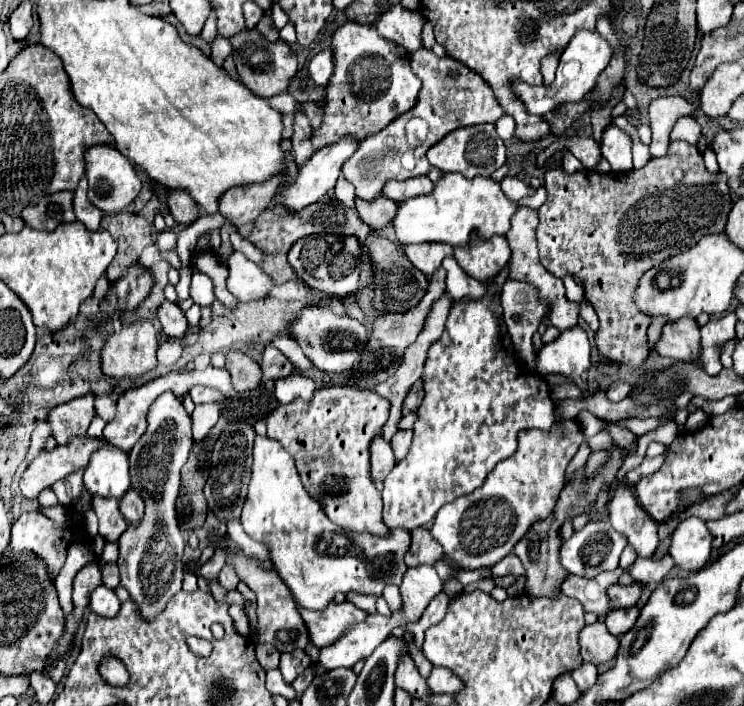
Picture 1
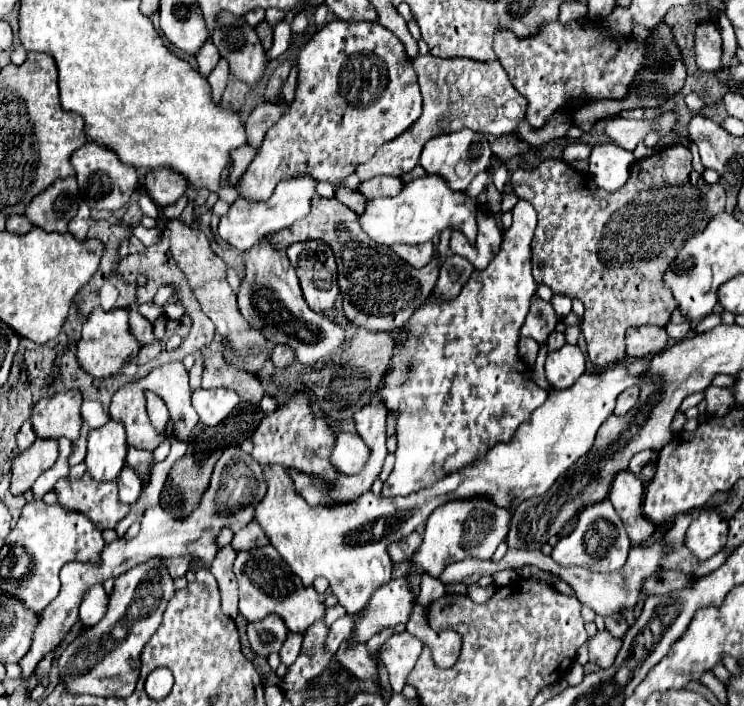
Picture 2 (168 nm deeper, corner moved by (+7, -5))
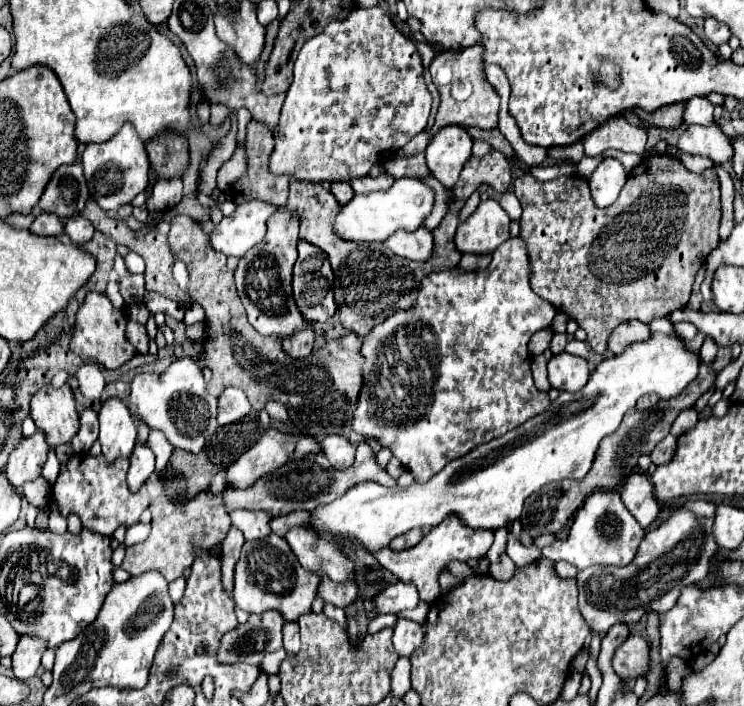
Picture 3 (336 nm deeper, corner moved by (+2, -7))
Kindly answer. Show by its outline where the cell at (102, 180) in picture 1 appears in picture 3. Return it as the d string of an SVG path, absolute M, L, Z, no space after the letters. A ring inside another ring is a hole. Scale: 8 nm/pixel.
M124 123L122 129L102 145L86 145L82 153L84 177L92 187L96 203L104 211L116 211L118 207L130 203L138 193L142 193L150 181L150 161L144 141L136 135L132 123Z

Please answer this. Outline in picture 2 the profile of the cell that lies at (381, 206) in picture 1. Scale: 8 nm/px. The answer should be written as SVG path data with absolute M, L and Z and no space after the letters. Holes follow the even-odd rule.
M337 187L335 189L335 197L343 203L343 205L347 205L349 209L353 209L355 213L363 213L363 209L367 207L367 199L363 197L363 193L359 193L359 191L347 191L347 189L341 189L341 187Z

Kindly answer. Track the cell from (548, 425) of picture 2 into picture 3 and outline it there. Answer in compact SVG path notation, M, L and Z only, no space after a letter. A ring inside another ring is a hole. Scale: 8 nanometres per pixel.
M652 333L650 339L630 343L620 355L612 355L598 363L594 373L590 375L586 387L578 393L560 393L556 401L552 401L550 411L544 411L542 415L536 415L528 419L528 423L516 427L514 431L506 433L504 437L492 439L490 443L484 443L476 449L472 449L468 455L454 459L448 463L440 473L430 477L424 483L412 483L408 487L394 487L386 489L374 481L368 483L358 483L348 493L328 507L318 507L312 513L312 521L318 529L324 531L324 537L318 537L314 531L304 529L304 527L294 527L290 529L284 539L288 541L290 549L298 557L300 565L308 571L314 573L326 573L330 575L332 581L342 583L354 577L354 565L352 559L344 555L342 551L342 541L360 541L366 551L376 551L378 547L388 547L390 541L408 529L422 527L430 529L442 523L446 517L458 517L464 525L468 527L488 527L488 529L498 529L498 527L508 527L510 521L518 519L524 507L524 501L542 489L548 483L560 481L560 479L582 479L590 467L592 459L596 453L598 443L610 435L612 431L618 429L624 413L636 405L636 401L646 395L646 393L658 393L662 399L672 399L678 395L688 383L692 383L698 377L700 369L700 355L692 353L684 341L680 341L676 335L664 335L664 333Z

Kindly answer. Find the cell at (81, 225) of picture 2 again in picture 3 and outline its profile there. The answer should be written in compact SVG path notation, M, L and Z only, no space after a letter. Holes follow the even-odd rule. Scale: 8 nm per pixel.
M76 215L76 217L70 217L70 219L66 221L66 235L70 237L72 243L84 245L84 243L88 243L88 241L92 239L94 227L92 227L92 223L90 223L88 219Z

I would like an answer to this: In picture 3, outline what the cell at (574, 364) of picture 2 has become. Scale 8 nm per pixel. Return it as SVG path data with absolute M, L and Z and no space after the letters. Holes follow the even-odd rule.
M566 351L548 361L548 379L554 389L580 391L586 385L588 375L588 363Z

